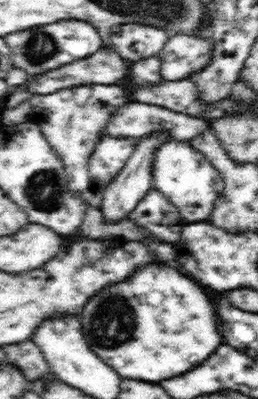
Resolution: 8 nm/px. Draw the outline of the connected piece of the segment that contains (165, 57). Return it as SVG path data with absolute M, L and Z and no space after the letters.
M184 33L170 34L167 44L164 45L163 51L158 55L161 61L160 75L163 81L180 81L192 77L211 63L214 51L215 42L211 37L202 38Z

